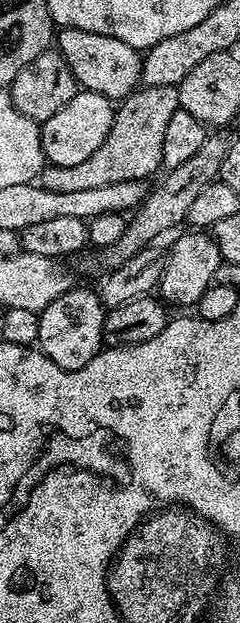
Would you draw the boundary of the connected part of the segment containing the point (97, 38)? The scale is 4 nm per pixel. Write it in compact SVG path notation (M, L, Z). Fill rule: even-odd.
M61 28L55 36L55 48L60 52L78 85L86 92L103 94L114 102L126 100L141 84L142 53L107 34L91 34L91 30Z

